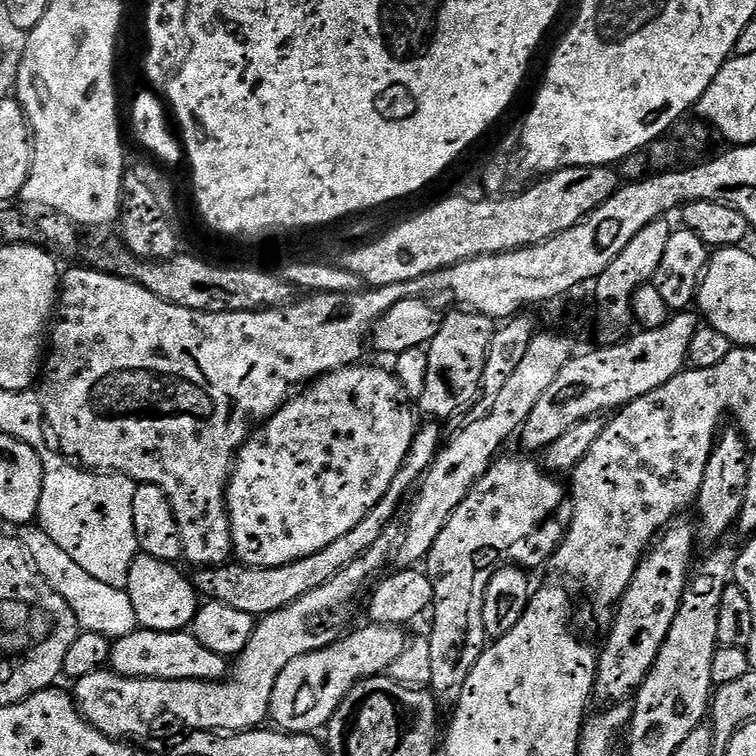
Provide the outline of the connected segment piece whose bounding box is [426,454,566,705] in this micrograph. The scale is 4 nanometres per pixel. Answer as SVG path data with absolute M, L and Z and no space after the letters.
M507 454L493 460L488 472L469 490L458 510L450 514L442 534L438 534L438 542L434 542L428 555L426 575L434 590L430 609L432 633L427 633L426 636L430 646L430 688L441 705L451 705L460 699L460 687L464 685L466 678L470 678L470 670L474 670L486 647L482 606L486 586L498 567L496 556L505 565L519 566L525 570L540 568L543 564L545 567L564 538L566 528L562 520L560 524L556 511L563 500L565 503L565 485L563 488L556 484L557 477L545 471L537 461L536 464L532 460Z

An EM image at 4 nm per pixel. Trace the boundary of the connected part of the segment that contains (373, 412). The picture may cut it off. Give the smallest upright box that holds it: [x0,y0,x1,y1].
[228,363,418,566]

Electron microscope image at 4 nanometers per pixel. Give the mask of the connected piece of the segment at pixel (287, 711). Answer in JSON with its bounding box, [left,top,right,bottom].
[270,623,406,734]

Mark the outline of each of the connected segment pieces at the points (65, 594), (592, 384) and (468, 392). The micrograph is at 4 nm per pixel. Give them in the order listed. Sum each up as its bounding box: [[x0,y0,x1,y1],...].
[[18,526,138,634],[518,310,701,450],[418,311,497,422]]

